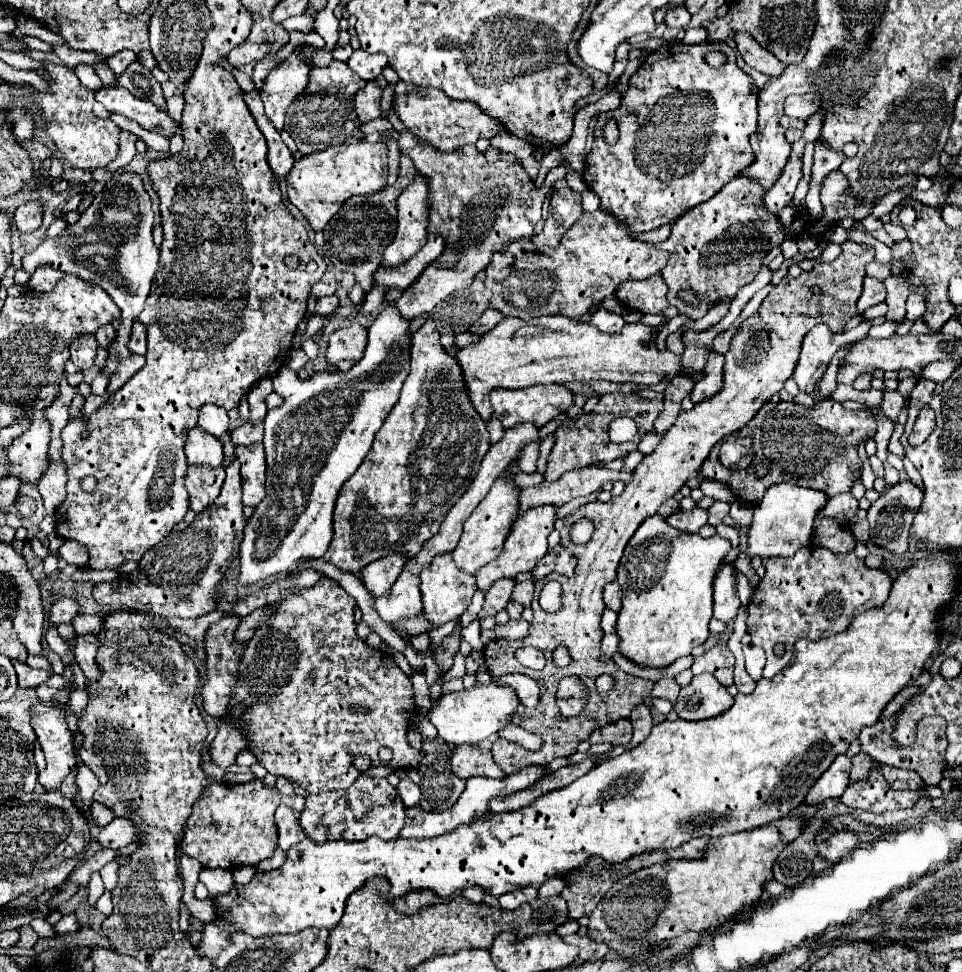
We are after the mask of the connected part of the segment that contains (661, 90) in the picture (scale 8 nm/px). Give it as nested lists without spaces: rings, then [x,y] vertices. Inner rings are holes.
[[[683,42],[673,46],[663,44],[659,50],[651,52],[651,56],[647,56],[629,78],[629,88],[623,94],[621,106],[611,112],[615,114],[613,118],[617,120],[619,128],[617,144],[607,144],[603,140],[603,128],[609,120],[609,112],[597,116],[593,150],[589,152],[583,170],[587,186],[601,198],[601,208],[627,222],[629,230],[635,234],[671,224],[689,208],[715,196],[755,160],[749,138],[757,132],[757,94],[759,88],[755,86],[753,78],[737,66],[735,56],[725,42],[705,42],[697,46]],[[711,52],[723,52],[727,62],[719,68],[709,66],[705,56]]]

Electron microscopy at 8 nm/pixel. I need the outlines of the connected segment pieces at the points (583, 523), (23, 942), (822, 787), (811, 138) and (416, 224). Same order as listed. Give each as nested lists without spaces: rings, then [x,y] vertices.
[[[579,518],[573,526],[571,526],[571,542],[573,544],[587,544],[593,536],[593,522],[589,518]]]
[[[21,926],[19,932],[21,932],[21,938],[19,938],[13,946],[15,946],[15,948],[27,948],[27,950],[33,950],[33,946],[35,946],[37,940],[39,940],[39,936],[31,930],[31,926]]]
[[[847,754],[837,756],[835,762],[831,764],[831,768],[823,774],[823,780],[819,780],[819,784],[815,784],[815,788],[811,788],[805,804],[817,806],[827,798],[839,798],[849,784],[849,772],[851,772],[849,756]]]
[[[821,108],[813,116],[811,116],[809,120],[806,120],[806,126],[804,128],[806,142],[814,142],[817,140],[825,115],[826,110]]]
[[[417,174],[397,198],[397,234],[383,252],[381,264],[401,264],[423,248],[427,240],[427,210],[431,210],[427,194],[429,182],[425,176]]]

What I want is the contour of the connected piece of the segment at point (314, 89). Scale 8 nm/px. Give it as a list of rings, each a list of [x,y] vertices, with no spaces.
[[[333,60],[327,68],[311,70],[311,80],[287,110],[285,124],[285,130],[291,134],[301,154],[313,154],[323,148],[337,146],[351,136],[361,136],[359,120],[353,110],[353,98],[363,86],[365,82],[359,80],[359,76],[355,76],[355,72],[351,72],[351,68],[339,60]]]

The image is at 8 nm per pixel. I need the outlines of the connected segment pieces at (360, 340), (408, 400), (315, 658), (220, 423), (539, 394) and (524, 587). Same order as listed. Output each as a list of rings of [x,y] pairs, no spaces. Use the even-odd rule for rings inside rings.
[[[359,324],[343,326],[341,330],[333,332],[329,336],[329,348],[327,348],[327,362],[335,364],[339,360],[361,360],[363,352],[367,348],[367,328]]]
[[[431,318],[413,334],[411,372],[403,382],[399,402],[377,432],[371,452],[365,456],[365,460],[361,462],[357,472],[347,480],[347,484],[341,486],[333,512],[335,536],[331,540],[331,548],[325,556],[309,562],[309,568],[315,568],[315,564],[331,562],[343,572],[357,574],[381,556],[389,556],[395,552],[407,552],[407,556],[415,556],[421,544],[439,530],[443,516],[459,500],[459,496],[463,496],[463,492],[471,486],[473,478],[477,476],[483,454],[489,450],[487,424],[481,420],[479,412],[475,410],[469,398],[463,368],[457,356],[445,352],[439,342],[439,336],[441,334],[437,332],[435,322]],[[391,524],[397,524],[401,528],[401,536],[397,540],[391,540],[389,536],[387,526]]]
[[[321,580],[319,584],[315,584],[313,588],[301,592],[301,594],[295,594],[295,596],[287,596],[285,600],[279,600],[277,602],[277,614],[271,618],[271,620],[265,620],[263,626],[257,628],[255,636],[247,642],[247,648],[245,648],[245,656],[239,664],[239,682],[237,682],[237,688],[233,692],[233,700],[231,700],[231,712],[227,714],[227,718],[237,718],[241,722],[243,718],[243,724],[245,728],[249,730],[249,740],[251,740],[251,746],[249,750],[257,756],[257,760],[267,768],[267,772],[275,774],[275,776],[285,776],[285,778],[291,778],[297,786],[305,788],[309,794],[317,794],[317,792],[325,792],[325,790],[339,790],[339,788],[349,788],[363,772],[359,768],[353,766],[353,760],[359,756],[359,754],[367,754],[373,762],[373,768],[377,766],[385,766],[377,752],[381,746],[387,746],[391,748],[393,752],[393,760],[387,762],[393,764],[393,770],[401,770],[401,768],[419,768],[419,764],[423,762],[425,754],[423,750],[415,750],[411,748],[409,740],[407,740],[407,732],[409,732],[409,720],[413,718],[417,706],[415,706],[415,698],[413,698],[413,684],[411,684],[411,678],[395,664],[395,660],[387,654],[383,654],[381,650],[375,650],[375,648],[369,648],[363,640],[357,638],[355,634],[355,620],[353,620],[353,612],[355,612],[355,600],[333,580]],[[355,706],[359,708],[365,708],[367,712],[365,714],[359,714],[357,710],[353,710]]]
[[[207,404],[199,410],[199,426],[211,436],[223,438],[225,432],[229,430],[229,416],[223,408]]]
[[[563,384],[531,386],[523,390],[497,388],[491,392],[491,404],[503,428],[511,428],[519,422],[543,426],[573,404],[573,394]]]
[[[525,580],[525,582],[519,582],[511,594],[511,602],[517,602],[521,604],[523,608],[529,608],[531,604],[531,598],[533,598],[533,588],[535,588],[535,582],[533,580]]]

